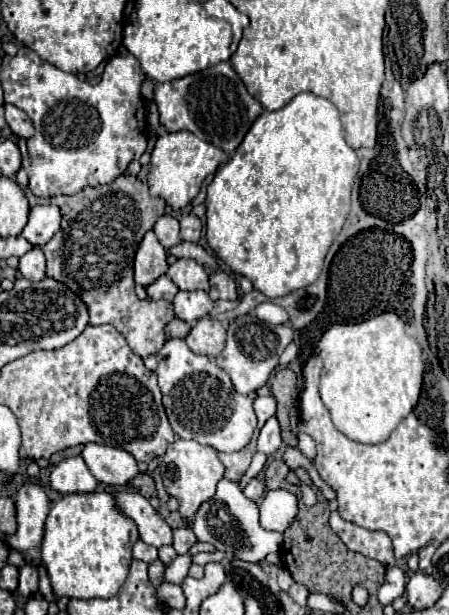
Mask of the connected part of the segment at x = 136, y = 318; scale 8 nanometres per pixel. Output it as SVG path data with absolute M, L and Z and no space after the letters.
M128 173L112 183L86 187L76 195L58 195L52 201L62 211L62 229L42 247L48 277L68 285L68 289L82 297L90 311L90 325L110 323L126 337L138 357L156 355L166 341L164 327L174 319L174 307L170 301L142 301L136 297L132 261L140 237L164 215L166 203L152 197L148 187Z

